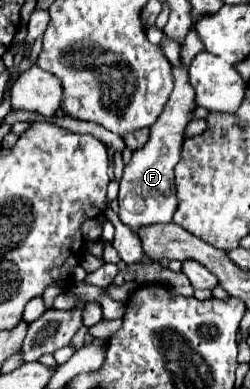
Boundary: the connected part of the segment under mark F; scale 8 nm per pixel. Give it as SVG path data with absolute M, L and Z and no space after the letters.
M195 28L189 32L189 36L185 38L185 46L181 48L181 60L183 60L183 68L173 70L173 80L175 80L175 88L171 92L169 102L165 104L165 110L161 112L161 116L157 118L157 122L151 126L151 136L149 142L133 152L131 164L125 166L123 170L123 178L121 178L121 186L119 186L119 218L123 224L127 224L133 232L137 232L141 226L149 226L149 224L165 224L173 220L173 210L177 208L177 198L175 198L175 182L173 182L173 166L179 162L181 158L181 144L183 144L183 130L187 126L187 122L191 120L191 110L195 108L193 102L193 88L189 86L187 80L187 66L193 60L193 54L201 52L203 44L197 38Z

